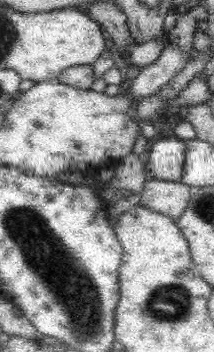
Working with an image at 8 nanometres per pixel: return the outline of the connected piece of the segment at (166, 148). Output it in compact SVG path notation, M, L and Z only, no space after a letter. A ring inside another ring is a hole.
M171 136L167 139L155 139L149 149L149 153L145 154L145 158L149 161L149 171L152 173L152 177L155 180L163 181L180 181L181 173L183 173L184 167L184 141L180 140L176 136Z

